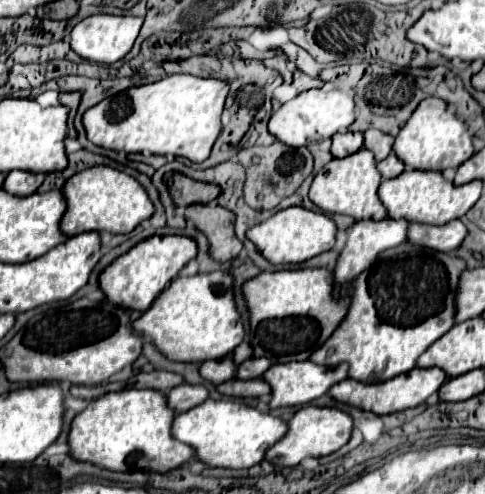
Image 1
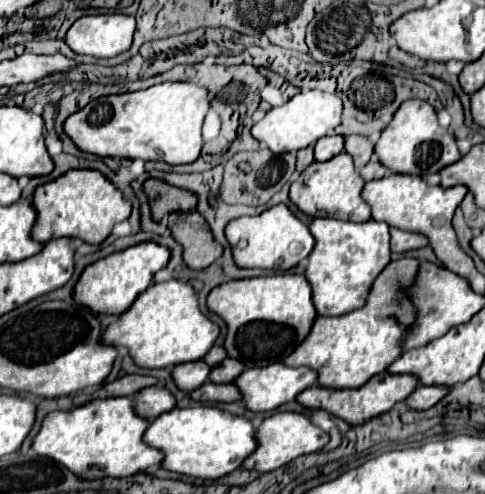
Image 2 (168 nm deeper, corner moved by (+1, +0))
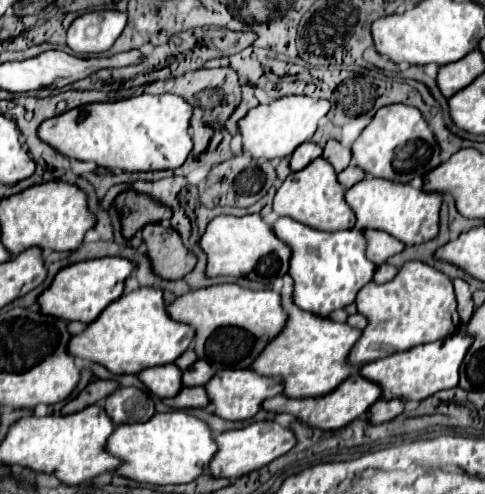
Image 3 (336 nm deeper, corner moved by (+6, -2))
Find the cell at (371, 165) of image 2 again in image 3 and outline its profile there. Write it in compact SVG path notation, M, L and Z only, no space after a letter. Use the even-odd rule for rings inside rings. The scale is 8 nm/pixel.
M352 162L346 170L342 170L340 174L338 174L338 182L348 190L348 188L352 188L354 184L358 184L358 180L360 178L364 178L364 172L356 166L356 162Z

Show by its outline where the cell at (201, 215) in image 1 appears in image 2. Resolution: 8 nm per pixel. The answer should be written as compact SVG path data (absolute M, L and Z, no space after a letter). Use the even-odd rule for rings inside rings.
M175 212L169 214L167 226L177 244L183 246L183 262L191 270L203 270L213 264L223 248L209 234L207 222L197 212Z

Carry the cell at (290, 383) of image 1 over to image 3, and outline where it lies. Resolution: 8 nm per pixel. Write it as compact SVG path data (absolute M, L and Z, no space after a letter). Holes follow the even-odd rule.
M220 370L206 384L210 402L216 406L216 414L226 420L248 420L252 418L266 398L282 394L284 380L280 376L260 376L254 370Z

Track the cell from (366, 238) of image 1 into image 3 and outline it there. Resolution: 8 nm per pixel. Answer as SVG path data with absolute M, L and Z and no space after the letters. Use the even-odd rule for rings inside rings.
M278 218L272 228L276 236L292 248L288 274L294 278L294 302L306 312L328 318L334 310L346 308L356 300L358 290L366 286L376 272L376 264L366 256L368 244L366 230L362 228L324 232L304 226L292 218Z

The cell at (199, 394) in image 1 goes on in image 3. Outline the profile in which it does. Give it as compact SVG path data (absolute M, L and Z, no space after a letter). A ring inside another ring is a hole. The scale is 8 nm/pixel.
M118 388L106 398L104 408L116 424L146 422L152 414L156 414L152 396L138 388Z

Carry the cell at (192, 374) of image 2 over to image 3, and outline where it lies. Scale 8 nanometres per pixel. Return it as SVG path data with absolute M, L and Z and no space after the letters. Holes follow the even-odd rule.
M164 364L164 366L146 368L138 376L160 398L174 398L184 386L180 382L182 370L176 364Z

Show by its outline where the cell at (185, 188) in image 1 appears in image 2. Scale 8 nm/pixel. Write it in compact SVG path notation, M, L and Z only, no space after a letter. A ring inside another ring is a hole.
M149 178L143 182L143 192L149 198L151 204L151 218L155 222L161 222L163 216L171 212L189 212L195 208L197 198L185 190L177 190L175 186L169 186L167 182Z

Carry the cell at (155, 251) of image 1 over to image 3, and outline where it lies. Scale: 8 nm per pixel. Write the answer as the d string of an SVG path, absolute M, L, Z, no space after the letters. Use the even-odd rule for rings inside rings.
M106 256L106 258L96 258L96 260L84 260L70 264L62 268L52 286L44 290L38 298L40 308L44 314L64 318L64 320L80 320L80 322L94 322L108 304L118 300L124 292L124 284L130 278L130 274L136 270L136 262L120 256Z

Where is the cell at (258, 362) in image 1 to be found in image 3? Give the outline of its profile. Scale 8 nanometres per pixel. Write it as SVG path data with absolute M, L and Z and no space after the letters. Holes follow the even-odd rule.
M204 360L194 362L182 376L184 386L206 386L206 382L216 374L212 366L208 366Z

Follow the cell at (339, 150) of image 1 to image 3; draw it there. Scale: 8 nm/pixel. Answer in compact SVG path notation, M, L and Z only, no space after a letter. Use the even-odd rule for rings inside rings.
M306 142L306 144L300 144L300 148L296 148L296 152L292 154L292 160L290 160L290 168L296 172L296 170L302 170L306 168L312 160L320 158L322 156L322 146L316 144L316 142Z

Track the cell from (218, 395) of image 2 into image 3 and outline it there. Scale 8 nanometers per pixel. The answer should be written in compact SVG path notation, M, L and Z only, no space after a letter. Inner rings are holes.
M184 388L176 398L172 398L174 408L204 408L210 404L210 398L204 388Z

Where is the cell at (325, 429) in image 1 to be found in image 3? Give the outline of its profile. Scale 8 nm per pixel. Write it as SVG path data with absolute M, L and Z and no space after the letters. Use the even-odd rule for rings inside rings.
M264 420L264 422L252 422L238 430L222 432L216 436L216 442L218 442L218 452L210 462L210 474L216 478L240 478L284 456L296 446L298 440L290 428L280 426L274 420Z

